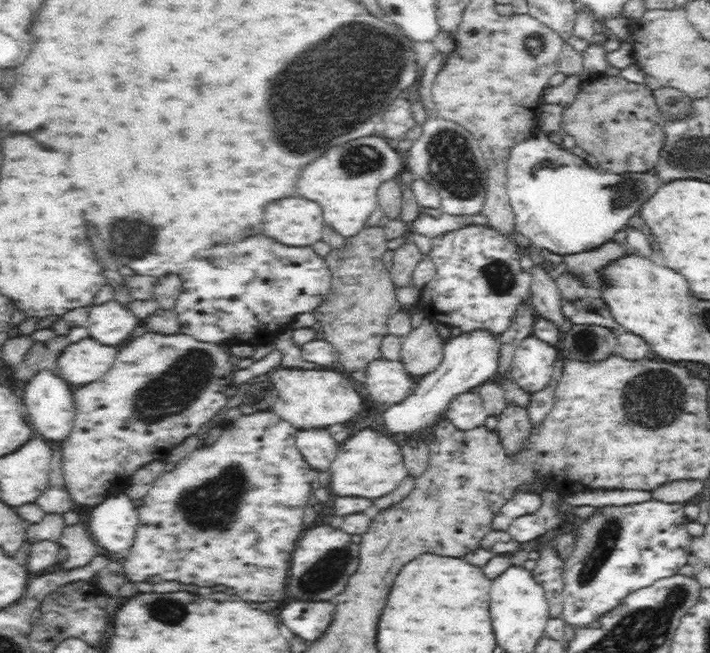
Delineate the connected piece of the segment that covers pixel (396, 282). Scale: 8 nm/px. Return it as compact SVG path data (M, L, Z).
M406 237L405 242L392 252L393 265L386 270L394 287L410 288L414 285L413 270L416 268L424 254L412 240Z

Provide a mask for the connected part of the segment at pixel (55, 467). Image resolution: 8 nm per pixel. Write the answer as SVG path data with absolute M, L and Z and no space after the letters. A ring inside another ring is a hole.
M60 452L52 456L51 460L52 480L48 483L46 490L35 500L40 509L46 513L64 514L72 508L72 500L68 492L64 492L64 484L60 484Z

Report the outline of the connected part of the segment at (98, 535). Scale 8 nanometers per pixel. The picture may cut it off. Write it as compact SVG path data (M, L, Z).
M126 494L109 496L102 504L96 505L90 512L88 530L98 546L104 548L105 556L119 559L131 546L135 539L135 530L139 523L136 502L130 501Z

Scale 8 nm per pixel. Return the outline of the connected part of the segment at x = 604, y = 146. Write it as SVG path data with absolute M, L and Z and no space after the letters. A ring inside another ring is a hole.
M606 74L596 82L582 83L576 100L563 108L563 134L572 136L582 150L592 154L600 162L600 168L614 168L608 170L614 174L655 168L664 144L664 121L648 86Z

